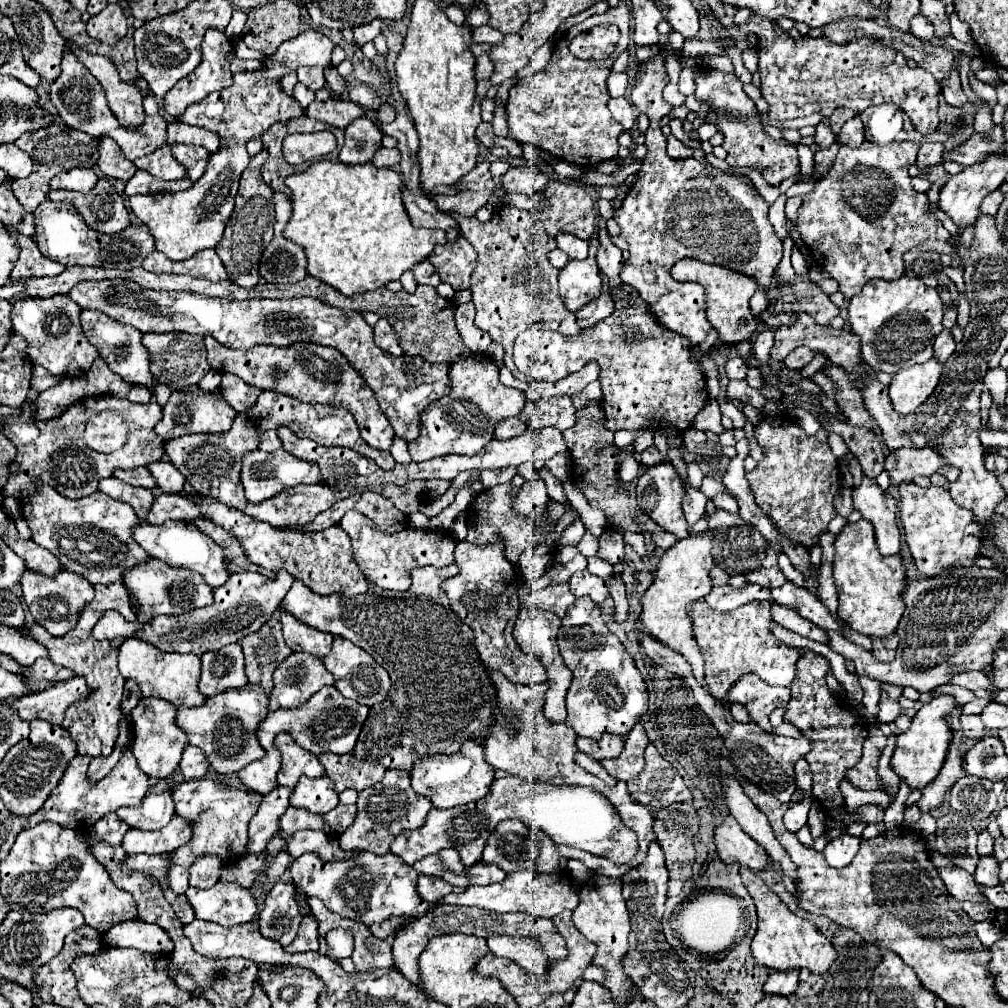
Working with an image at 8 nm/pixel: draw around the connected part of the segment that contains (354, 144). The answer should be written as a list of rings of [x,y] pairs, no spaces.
[[[357,118],[345,128],[345,144],[339,154],[339,162],[361,164],[369,162],[381,148],[381,130],[367,118]]]

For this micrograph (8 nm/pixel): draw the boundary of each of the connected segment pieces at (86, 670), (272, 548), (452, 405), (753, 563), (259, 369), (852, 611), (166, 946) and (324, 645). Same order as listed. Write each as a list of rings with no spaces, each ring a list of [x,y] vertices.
[[[121,582],[115,584],[97,584],[95,586],[95,598],[87,604],[87,608],[81,610],[79,622],[75,624],[75,628],[61,636],[61,638],[53,638],[51,634],[47,634],[47,630],[39,624],[33,626],[23,626],[21,632],[31,636],[33,640],[37,640],[39,644],[43,644],[49,650],[49,658],[57,664],[57,666],[65,666],[69,670],[73,670],[77,676],[83,676],[87,680],[87,686],[93,688],[93,694],[85,700],[79,700],[75,704],[71,704],[67,708],[65,720],[63,720],[63,728],[71,734],[73,742],[77,744],[77,754],[87,754],[91,758],[97,756],[109,756],[115,748],[115,740],[119,736],[117,730],[117,722],[121,720],[121,694],[123,694],[123,684],[125,678],[119,674],[117,668],[117,652],[113,652],[109,648],[109,640],[99,642],[93,638],[91,630],[97,624],[97,620],[107,612],[107,610],[117,610],[127,620],[134,622],[137,617],[131,610],[129,594],[125,590],[125,586]]]
[[[161,494],[159,498],[155,498],[151,512],[147,516],[147,524],[163,524],[167,520],[183,520],[189,522],[193,518],[205,518],[205,520],[213,520],[215,524],[223,526],[227,532],[231,532],[241,546],[245,548],[247,558],[265,568],[265,570],[287,570],[293,578],[301,580],[309,590],[313,590],[315,594],[333,594],[339,592],[345,598],[353,598],[359,594],[367,592],[367,580],[363,576],[363,572],[357,568],[357,562],[353,560],[353,552],[351,552],[351,540],[347,536],[347,532],[343,532],[343,528],[339,524],[323,530],[323,532],[295,532],[295,530],[281,530],[281,528],[273,528],[271,524],[265,524],[261,520],[255,520],[235,508],[229,508],[217,500],[211,498],[201,498],[201,504],[193,504],[187,498],[181,498],[177,494]]]
[[[473,354],[451,364],[449,380],[451,392],[429,404],[421,414],[419,438],[409,442],[409,454],[415,462],[425,462],[445,454],[477,454],[489,440],[493,440],[495,424],[503,418],[519,416],[525,406],[525,394],[501,384],[499,368],[487,354]]]
[[[715,510],[713,514],[703,514],[707,518],[707,526],[715,532],[713,534],[713,562],[725,570],[727,574],[745,574],[761,566],[765,558],[765,538],[751,528],[739,514],[729,514],[725,510]]]
[[[211,336],[205,338],[205,348],[207,348],[207,360],[213,370],[235,374],[241,380],[245,380],[253,386],[259,386],[261,390],[275,390],[275,392],[299,398],[303,402],[341,406],[355,416],[361,438],[369,446],[373,446],[377,450],[391,448],[395,432],[393,432],[387,416],[381,412],[371,388],[365,384],[365,380],[359,376],[359,372],[347,364],[347,360],[343,358],[341,352],[335,352],[333,348],[327,348],[327,346],[301,344],[301,342],[293,344],[289,348],[255,346],[249,352],[243,352],[243,350],[225,348]]]
[[[867,520],[849,522],[839,536],[835,538],[835,560],[833,560],[833,578],[839,594],[837,614],[847,622],[855,632],[887,638],[895,632],[903,612],[903,588],[907,584],[905,568],[901,556],[881,556],[875,544],[873,524]]]
[[[143,920],[115,924],[107,934],[103,934],[103,944],[111,948],[135,948],[149,954],[173,952],[173,942],[163,932],[163,928]]]
[[[281,610],[279,614],[279,622],[283,624],[283,636],[285,636],[285,644],[293,650],[293,652],[309,652],[317,658],[325,658],[331,650],[333,644],[333,634],[329,632],[321,632],[317,628],[309,628],[307,624],[301,624],[295,616],[289,616],[289,612]]]

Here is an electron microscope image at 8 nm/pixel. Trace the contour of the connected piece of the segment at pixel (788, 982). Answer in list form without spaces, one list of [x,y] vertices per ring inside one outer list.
[[[771,972],[763,992],[769,996],[791,996],[799,984],[799,972]]]

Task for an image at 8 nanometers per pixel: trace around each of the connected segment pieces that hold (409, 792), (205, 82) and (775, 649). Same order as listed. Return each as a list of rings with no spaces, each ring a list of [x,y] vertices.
[[[387,770],[381,782],[359,792],[357,818],[339,836],[339,846],[343,850],[369,850],[375,854],[387,854],[391,848],[391,842],[395,840],[397,834],[401,834],[405,830],[421,828],[425,824],[429,810],[431,810],[431,800],[413,792],[409,772]]]
[[[209,30],[203,38],[203,44],[201,44],[201,52],[203,52],[203,62],[197,66],[197,70],[193,70],[189,76],[185,76],[183,80],[179,80],[175,84],[173,90],[167,92],[167,96],[163,98],[163,106],[165,106],[165,112],[171,116],[171,118],[179,118],[187,106],[195,104],[195,102],[201,102],[205,96],[209,96],[211,92],[219,92],[223,88],[229,88],[233,84],[233,74],[229,70],[229,64],[231,60],[235,58],[235,50],[233,50],[233,44],[229,42],[229,38],[225,36],[225,32],[221,30]]]
[[[707,602],[691,604],[693,632],[705,658],[705,682],[717,700],[723,700],[729,688],[749,672],[755,672],[771,686],[791,686],[797,674],[795,662],[799,660],[799,650],[783,644],[771,634],[769,608],[769,602],[751,602],[733,612],[719,612]]]

